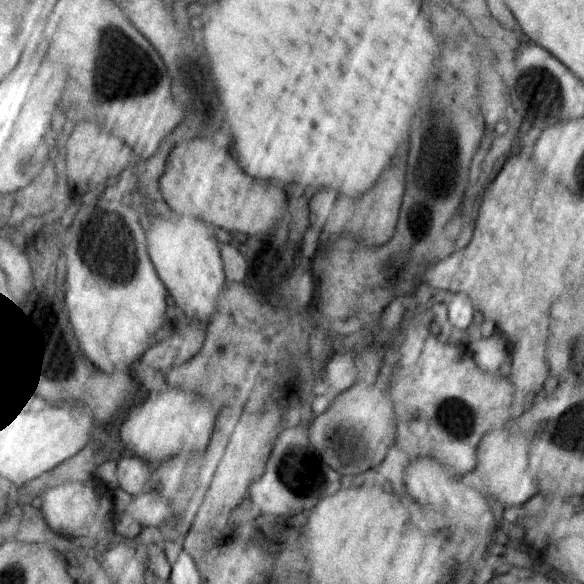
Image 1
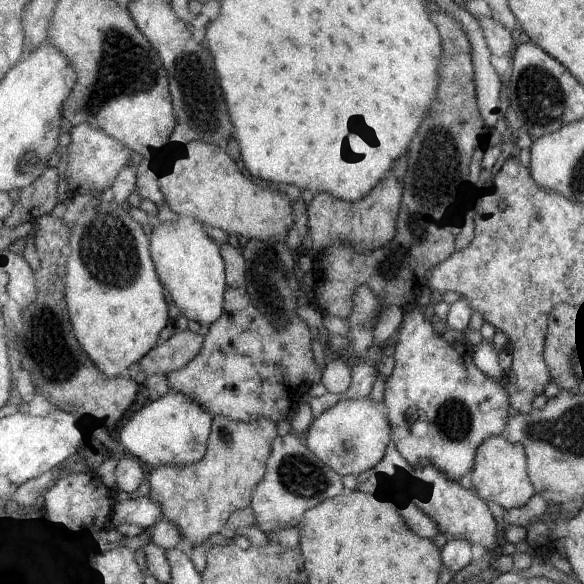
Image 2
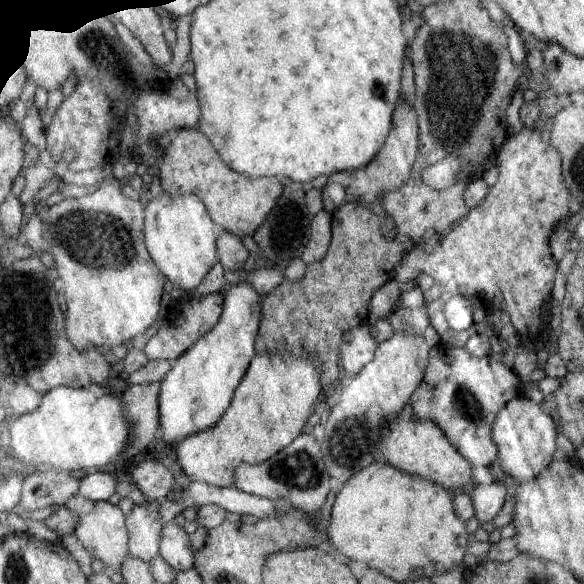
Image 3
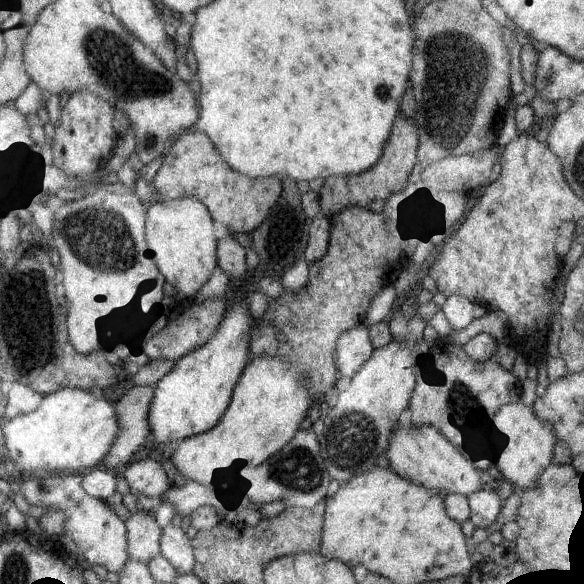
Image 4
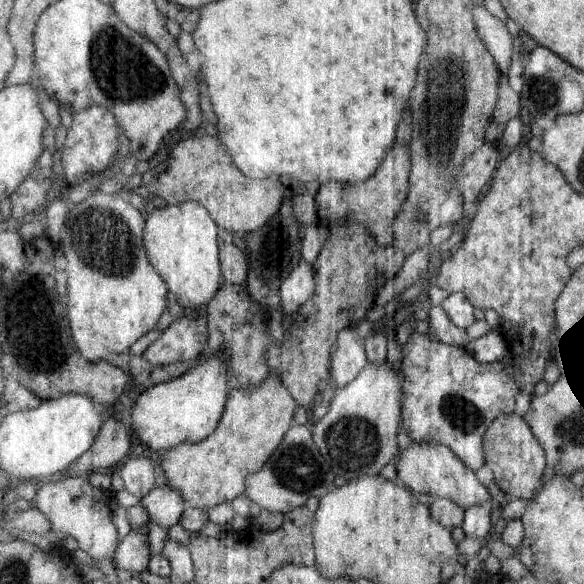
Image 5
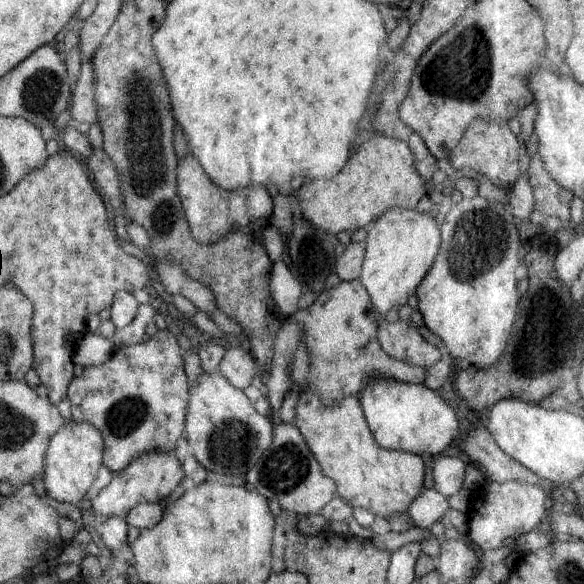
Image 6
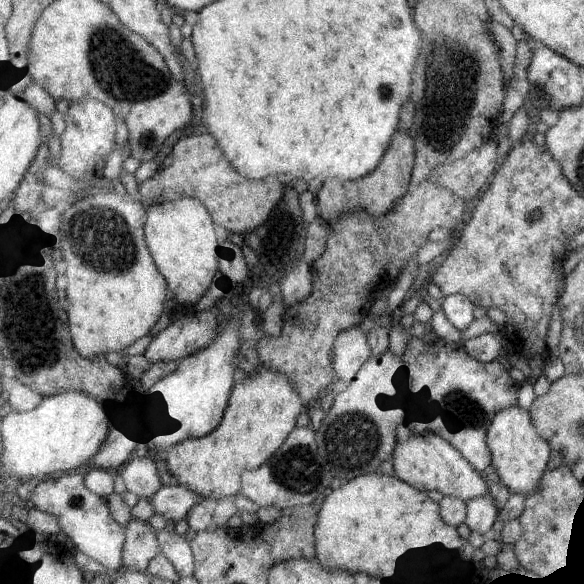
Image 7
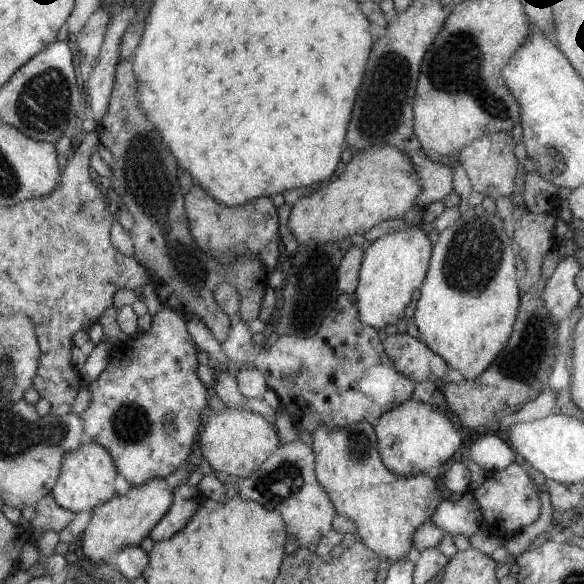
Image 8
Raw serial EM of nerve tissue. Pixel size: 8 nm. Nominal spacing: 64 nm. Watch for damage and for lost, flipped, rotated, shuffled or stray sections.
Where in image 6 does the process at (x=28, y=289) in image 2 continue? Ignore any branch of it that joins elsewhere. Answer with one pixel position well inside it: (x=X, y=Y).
(x=579, y=252)

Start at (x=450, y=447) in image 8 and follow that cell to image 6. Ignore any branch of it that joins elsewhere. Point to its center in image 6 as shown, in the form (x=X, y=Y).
(x=405, y=416)

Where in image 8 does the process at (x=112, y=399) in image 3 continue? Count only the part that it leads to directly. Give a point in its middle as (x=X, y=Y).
(x=560, y=447)

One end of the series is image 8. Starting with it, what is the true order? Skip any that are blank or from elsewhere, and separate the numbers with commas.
8, 2, 1, 6, 5, 7, 4, 3

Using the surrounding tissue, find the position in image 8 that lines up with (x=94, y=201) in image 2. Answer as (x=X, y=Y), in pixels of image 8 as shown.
(x=489, y=201)

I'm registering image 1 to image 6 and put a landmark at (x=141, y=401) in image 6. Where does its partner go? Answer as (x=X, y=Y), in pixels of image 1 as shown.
(x=442, y=401)

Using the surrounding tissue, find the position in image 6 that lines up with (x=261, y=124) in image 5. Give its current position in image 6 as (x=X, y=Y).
(x=322, y=124)

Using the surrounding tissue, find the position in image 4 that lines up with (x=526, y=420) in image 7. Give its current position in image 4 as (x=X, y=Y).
(x=526, y=420)

